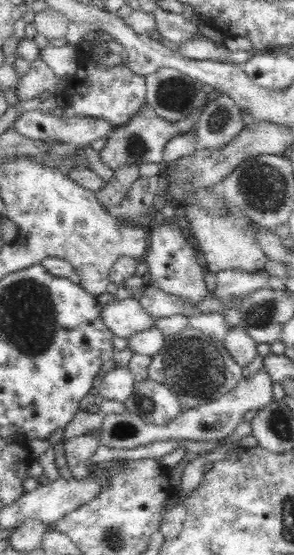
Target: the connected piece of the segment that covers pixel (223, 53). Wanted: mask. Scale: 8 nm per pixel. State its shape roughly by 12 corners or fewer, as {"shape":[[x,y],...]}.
{"shape":[[208,38],[178,46],[190,60],[233,62],[241,67],[253,51],[230,51]]}

